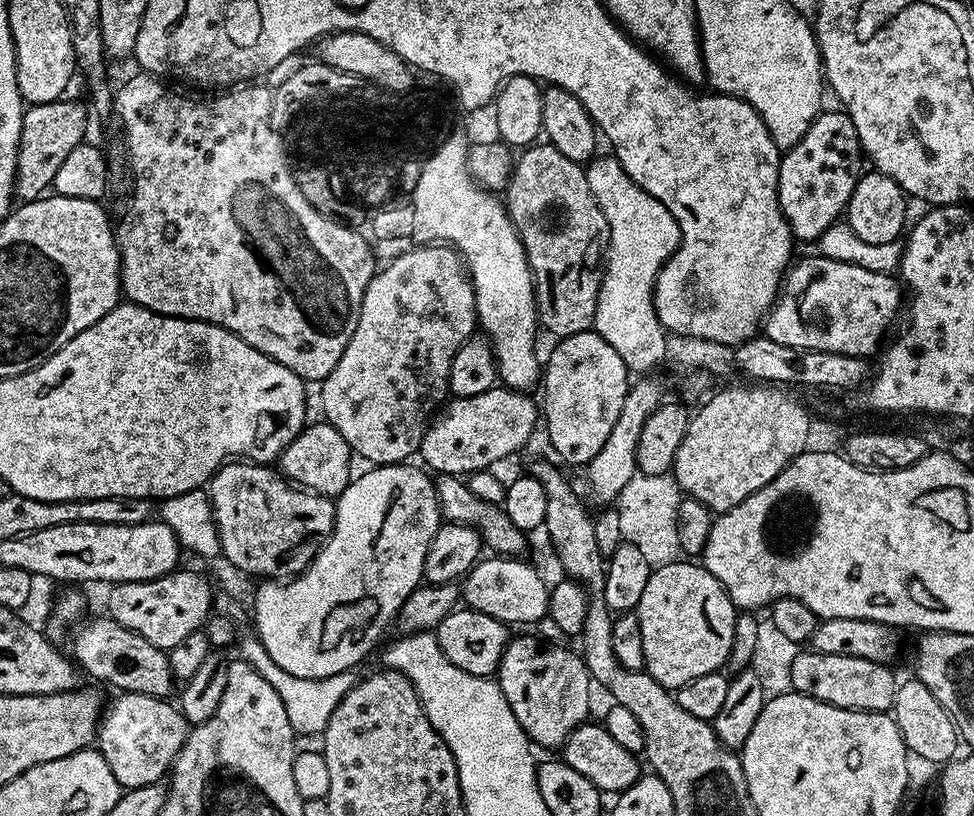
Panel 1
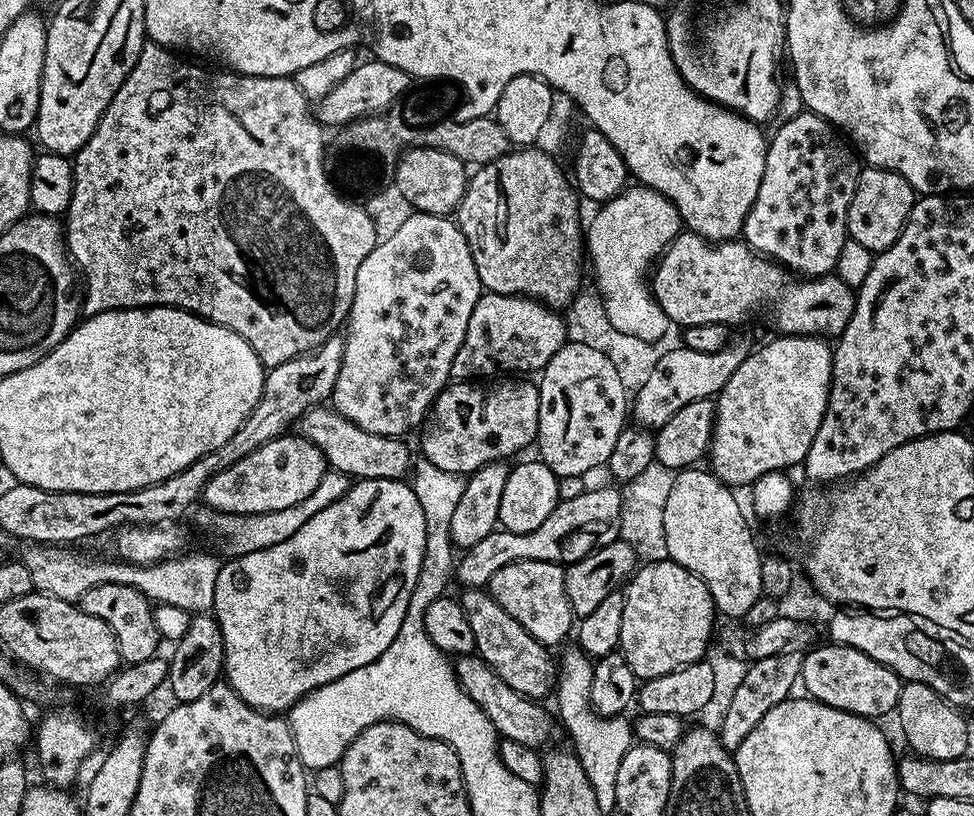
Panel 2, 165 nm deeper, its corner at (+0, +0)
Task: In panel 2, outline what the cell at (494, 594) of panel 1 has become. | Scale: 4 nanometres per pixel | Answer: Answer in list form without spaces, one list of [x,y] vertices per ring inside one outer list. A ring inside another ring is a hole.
[[[510,562],[492,576],[487,586],[492,597],[538,642],[546,646],[563,645],[574,628],[570,598],[566,598],[564,568],[554,562]]]

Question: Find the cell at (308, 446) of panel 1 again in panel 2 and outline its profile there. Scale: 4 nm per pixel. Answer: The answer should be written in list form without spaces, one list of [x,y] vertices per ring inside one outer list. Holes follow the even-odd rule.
[[[285,434],[266,442],[266,446],[258,446],[254,454],[238,458],[234,466],[214,474],[206,482],[202,500],[213,512],[236,512],[240,516],[286,510],[286,506],[298,506],[302,498],[309,496],[327,471],[328,461],[314,442],[299,434]]]

